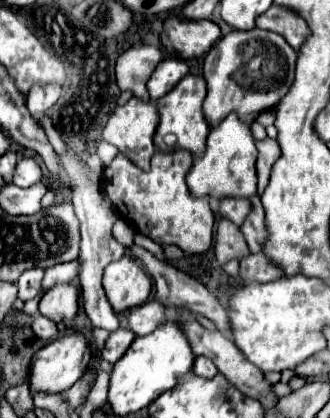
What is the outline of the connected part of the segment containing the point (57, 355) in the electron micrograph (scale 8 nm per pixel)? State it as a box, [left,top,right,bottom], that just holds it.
[30,333,88,393]

